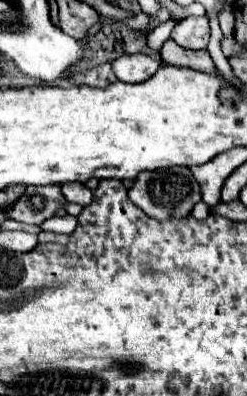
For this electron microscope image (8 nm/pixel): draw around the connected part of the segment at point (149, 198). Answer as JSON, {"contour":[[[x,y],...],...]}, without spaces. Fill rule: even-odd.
{"contour":[[[167,168],[167,170],[147,170],[141,172],[131,190],[129,190],[129,198],[133,204],[137,204],[147,216],[155,218],[155,220],[169,220],[169,218],[185,218],[191,214],[193,206],[197,202],[201,202],[201,188],[197,184],[197,180],[193,178],[189,168]]]}

